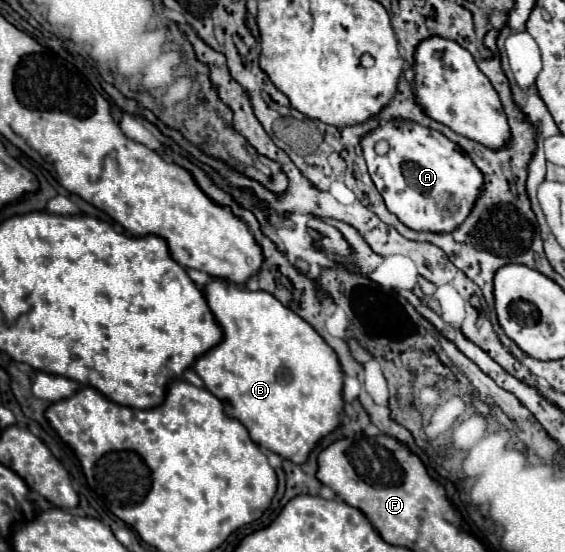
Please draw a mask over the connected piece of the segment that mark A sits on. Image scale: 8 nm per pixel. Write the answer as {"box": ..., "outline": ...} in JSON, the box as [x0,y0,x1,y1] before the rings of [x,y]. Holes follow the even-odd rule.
{"box":[361,121,483,233],"outline":[[[387,121],[383,127],[373,129],[373,133],[367,133],[361,141],[363,155],[369,167],[369,175],[377,187],[377,191],[383,195],[387,209],[399,217],[401,223],[415,231],[425,233],[451,233],[455,231],[471,213],[475,201],[481,195],[483,189],[483,173],[475,167],[471,157],[453,141],[449,141],[443,133],[433,131],[429,127],[423,127],[419,123],[405,125],[405,121]],[[385,139],[389,143],[389,153],[385,157],[379,157],[375,153],[375,143]]]}

